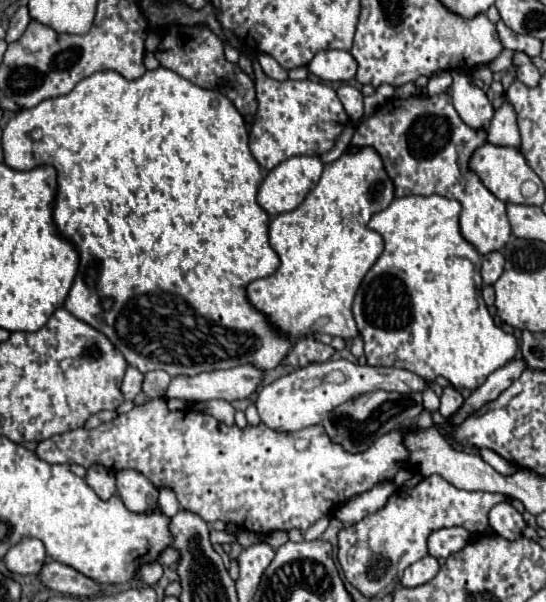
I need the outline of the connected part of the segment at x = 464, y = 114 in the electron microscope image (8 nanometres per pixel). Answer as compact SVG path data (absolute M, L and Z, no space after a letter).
M455 69L451 71L453 75L453 85L451 85L451 97L453 97L453 107L459 113L459 117L475 129L489 127L493 119L493 105L489 103L487 95L483 89L473 85L473 79L467 71Z

